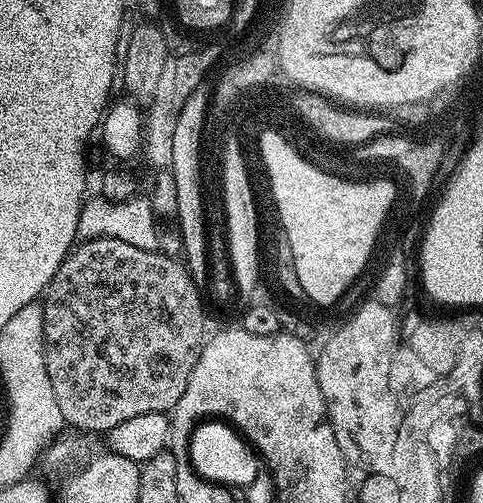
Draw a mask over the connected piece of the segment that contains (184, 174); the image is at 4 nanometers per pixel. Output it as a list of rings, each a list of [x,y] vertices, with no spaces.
[[[202,85],[185,100],[184,107],[178,111],[176,128],[173,132],[173,153],[170,168],[177,187],[178,226],[183,235],[181,255],[185,260],[187,272],[191,274],[191,280],[200,285],[208,282],[207,233],[203,220],[201,180],[199,181],[199,169],[201,173],[200,139],[203,133],[203,123],[206,121],[208,102],[208,88]]]

